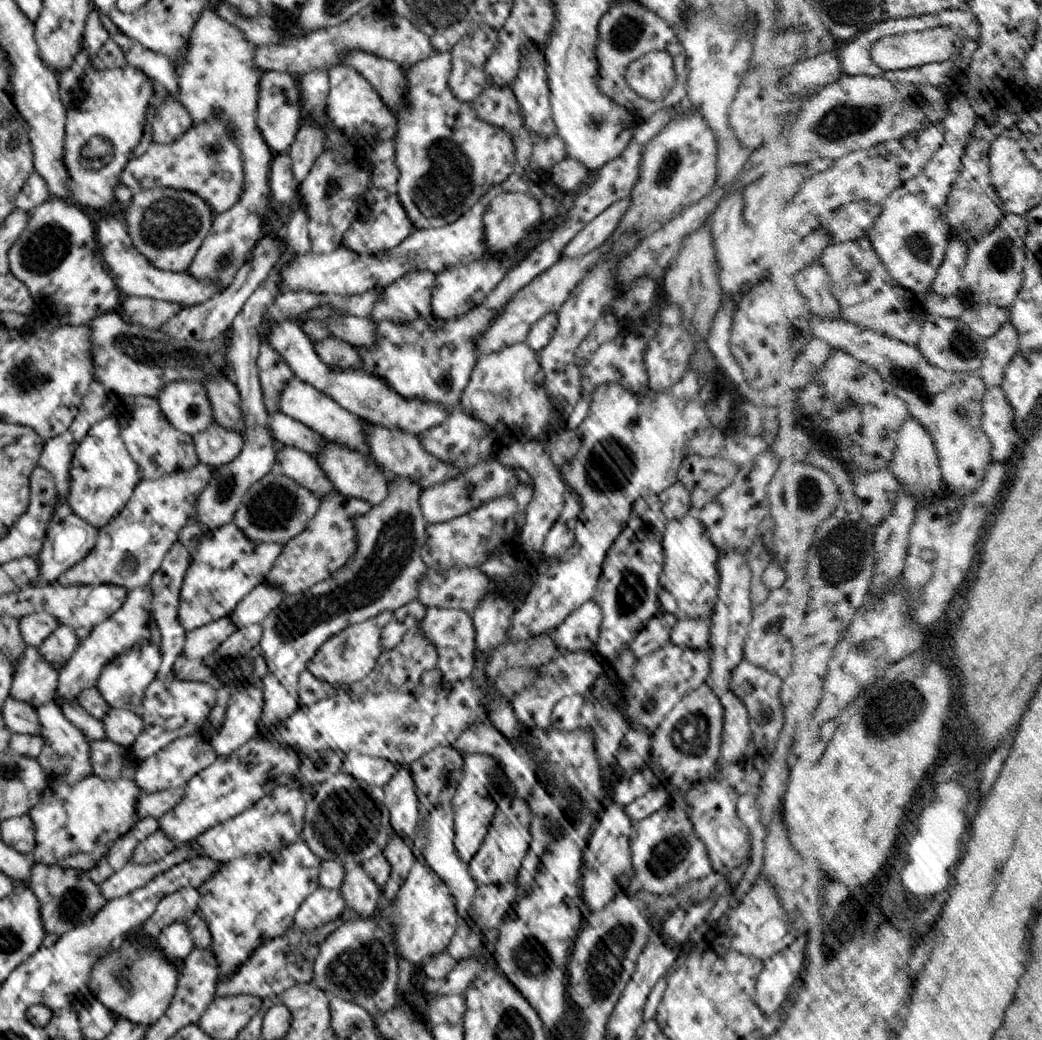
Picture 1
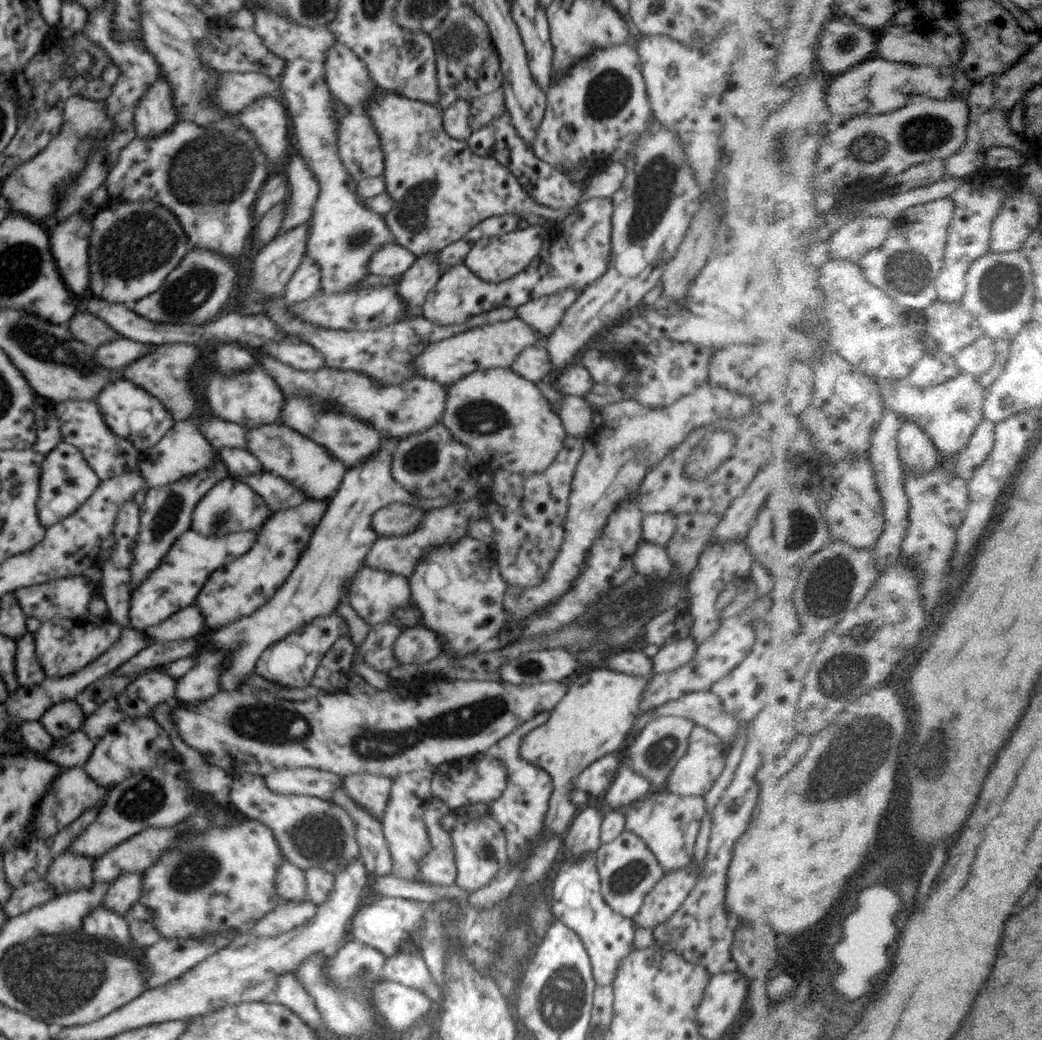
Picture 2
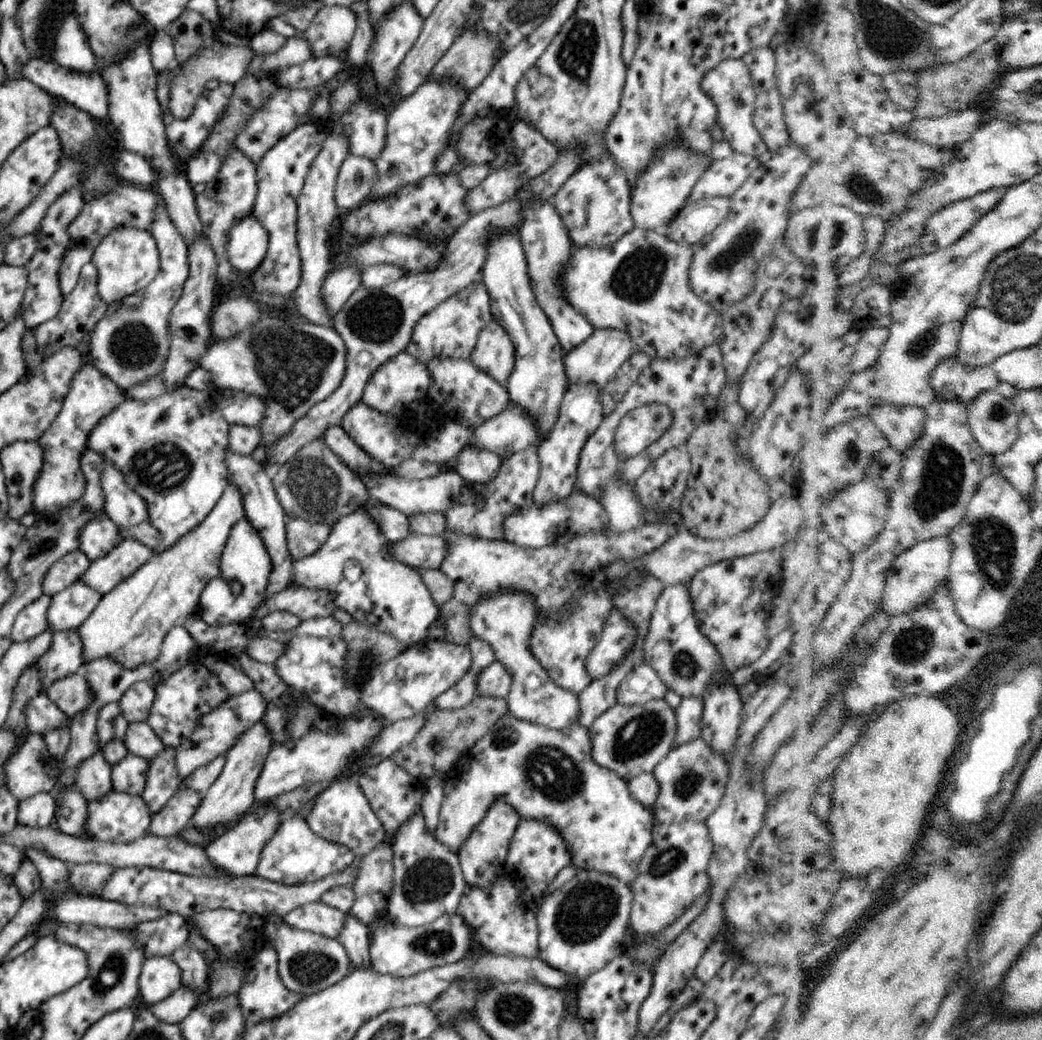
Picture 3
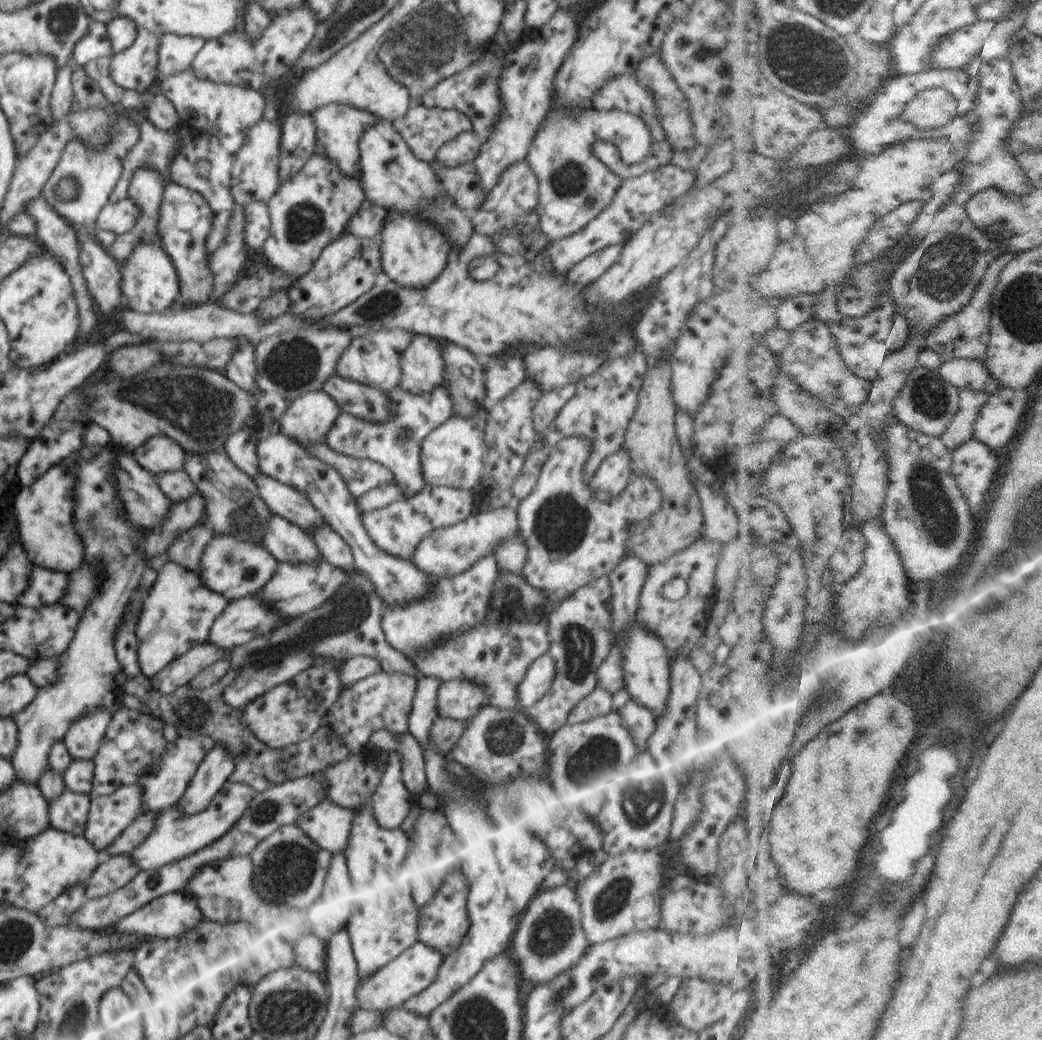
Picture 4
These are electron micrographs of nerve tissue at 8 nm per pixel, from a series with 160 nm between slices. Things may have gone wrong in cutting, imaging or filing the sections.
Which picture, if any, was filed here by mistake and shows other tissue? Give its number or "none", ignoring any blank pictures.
none

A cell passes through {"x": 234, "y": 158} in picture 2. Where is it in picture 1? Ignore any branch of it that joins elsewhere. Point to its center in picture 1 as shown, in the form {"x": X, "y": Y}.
{"x": 205, "y": 160}

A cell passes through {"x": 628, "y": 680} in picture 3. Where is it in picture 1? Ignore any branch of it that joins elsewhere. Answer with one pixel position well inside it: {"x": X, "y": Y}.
{"x": 655, "y": 635}

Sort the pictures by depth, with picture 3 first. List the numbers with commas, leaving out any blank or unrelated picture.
3, 4, 1, 2

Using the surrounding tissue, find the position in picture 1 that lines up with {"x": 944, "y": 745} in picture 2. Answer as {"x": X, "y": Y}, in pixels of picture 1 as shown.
{"x": 976, "y": 714}

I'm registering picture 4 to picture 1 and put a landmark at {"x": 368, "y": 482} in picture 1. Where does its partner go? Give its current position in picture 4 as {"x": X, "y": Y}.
{"x": 323, "y": 529}

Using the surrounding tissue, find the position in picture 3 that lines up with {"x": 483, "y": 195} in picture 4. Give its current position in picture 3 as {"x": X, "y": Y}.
{"x": 570, "y": 161}

